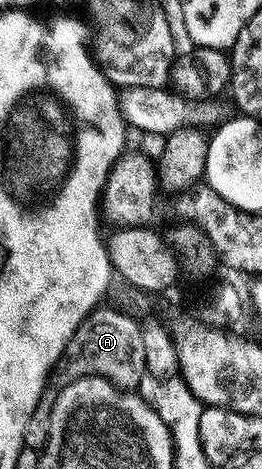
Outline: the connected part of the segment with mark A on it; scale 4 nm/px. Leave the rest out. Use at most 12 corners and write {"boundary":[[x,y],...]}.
{"boundary":[[103,305],[78,326],[31,410],[24,447],[42,450],[59,389],[99,375],[146,376],[141,323]]}

